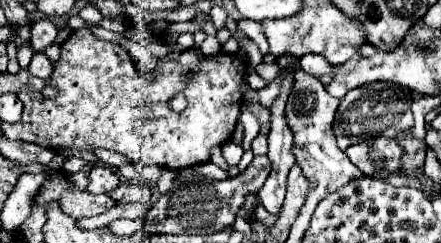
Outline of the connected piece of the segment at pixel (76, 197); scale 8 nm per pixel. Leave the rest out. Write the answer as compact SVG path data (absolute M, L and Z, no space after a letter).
M61 170L51 172L35 196L35 204L43 208L49 208L49 202L59 202L61 210L75 220L103 214L117 204L109 194L95 196L87 190L75 190L69 176Z

